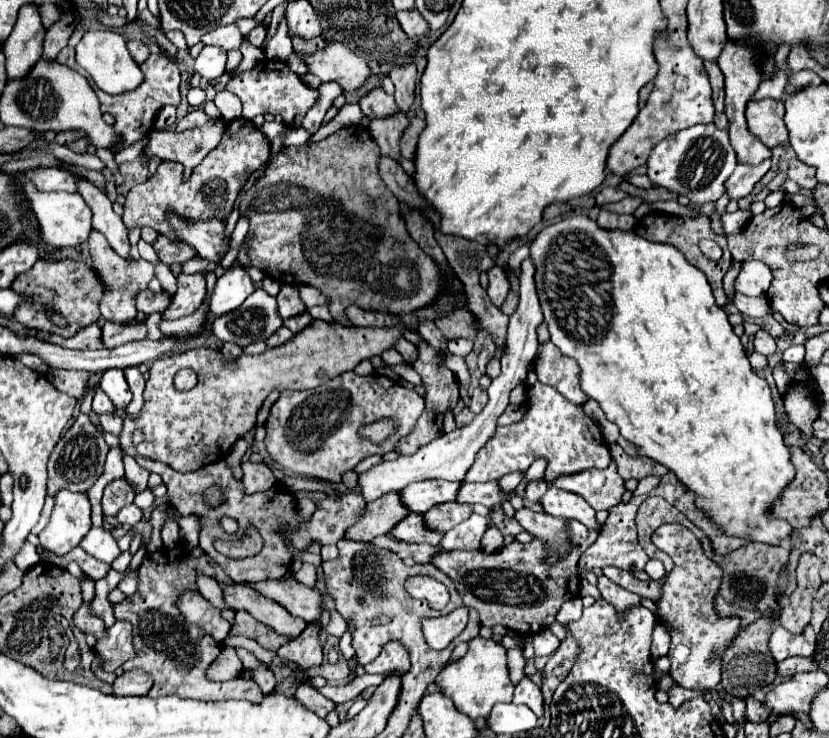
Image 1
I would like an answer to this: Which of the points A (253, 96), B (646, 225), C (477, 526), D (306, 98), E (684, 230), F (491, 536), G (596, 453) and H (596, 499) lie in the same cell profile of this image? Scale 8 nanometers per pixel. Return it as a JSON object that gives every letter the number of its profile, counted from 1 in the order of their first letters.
{"A":1,"B":2,"C":3,"D":1,"E":2,"F":4,"G":5,"H":6}

